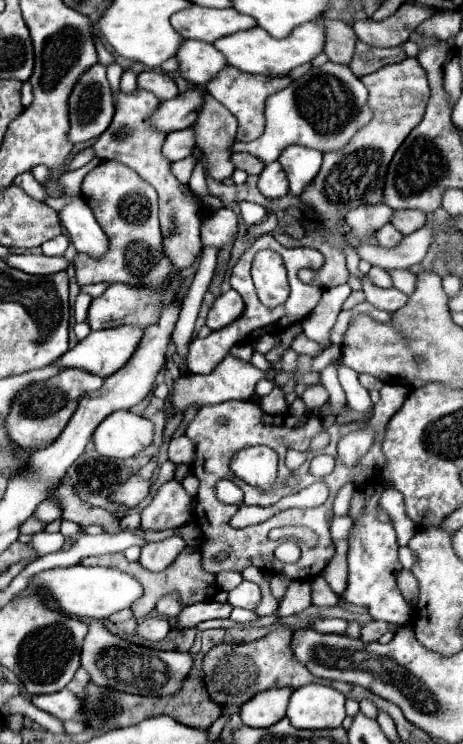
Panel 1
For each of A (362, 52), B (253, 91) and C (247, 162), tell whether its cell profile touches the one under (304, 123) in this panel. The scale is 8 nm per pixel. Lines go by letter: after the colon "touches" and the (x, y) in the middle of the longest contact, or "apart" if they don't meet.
A: touches (352, 71)
B: touches (264, 115)
C: touches (251, 155)

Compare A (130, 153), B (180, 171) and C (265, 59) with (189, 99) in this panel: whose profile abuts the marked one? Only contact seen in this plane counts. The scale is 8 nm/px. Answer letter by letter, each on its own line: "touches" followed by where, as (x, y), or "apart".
A: touches (150, 124)
B: apart
C: apart

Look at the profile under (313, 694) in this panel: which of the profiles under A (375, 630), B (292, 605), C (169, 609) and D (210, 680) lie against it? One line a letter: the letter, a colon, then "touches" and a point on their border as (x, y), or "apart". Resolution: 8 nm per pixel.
A: apart
B: apart
C: apart
D: touches (305, 685)

